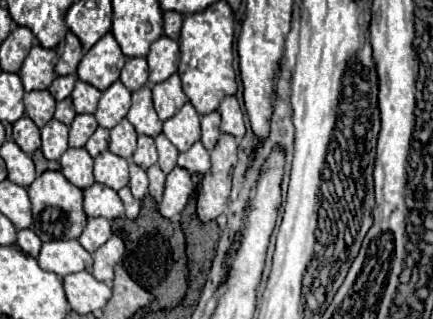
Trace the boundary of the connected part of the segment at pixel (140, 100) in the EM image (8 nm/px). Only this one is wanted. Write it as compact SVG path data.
M143 86L133 92L133 104L129 108L127 120L135 126L137 134L147 134L155 138L161 132L163 122L157 118L157 112L153 108L149 86Z

